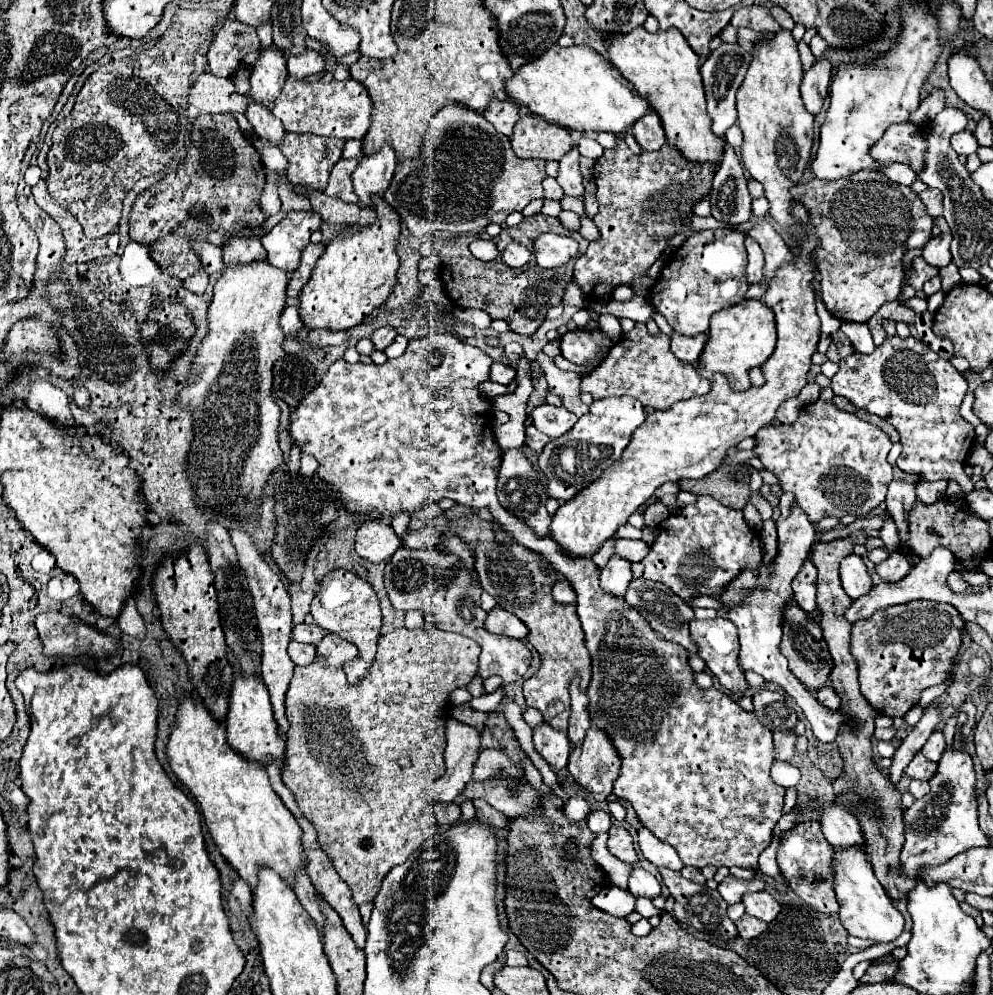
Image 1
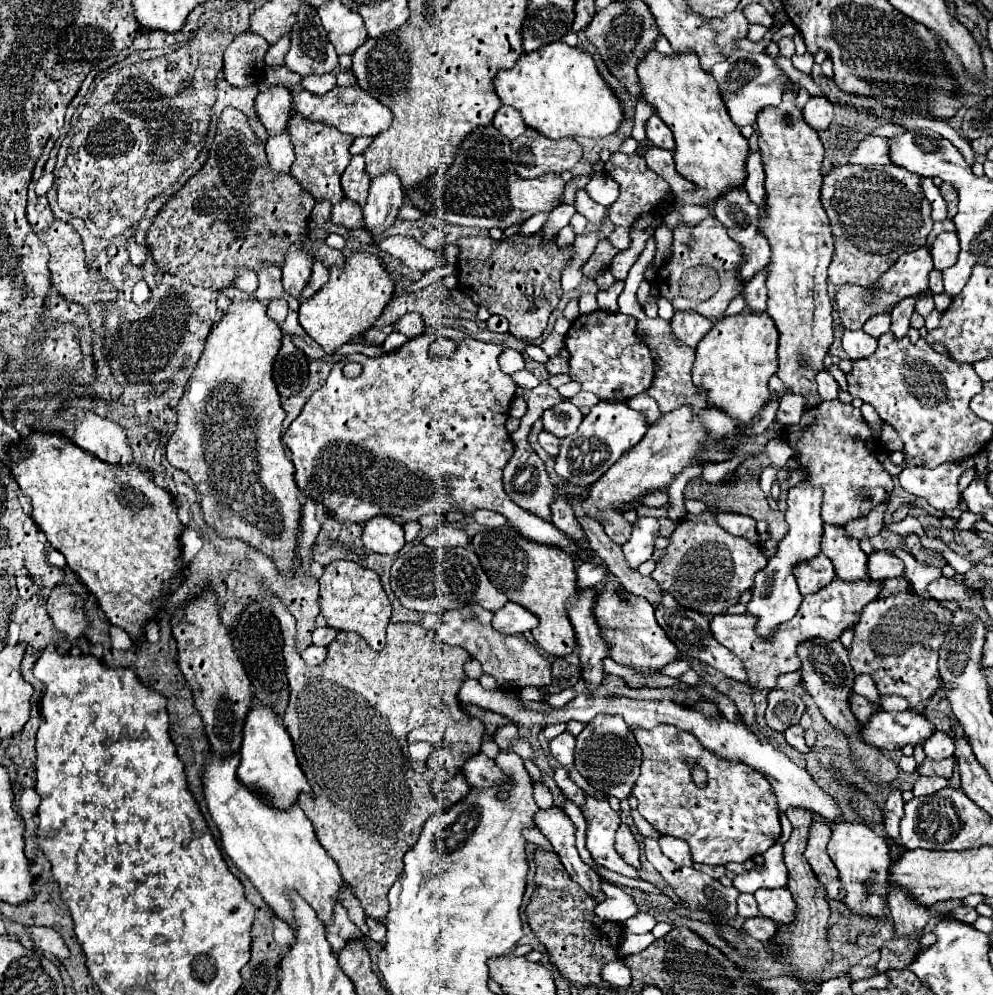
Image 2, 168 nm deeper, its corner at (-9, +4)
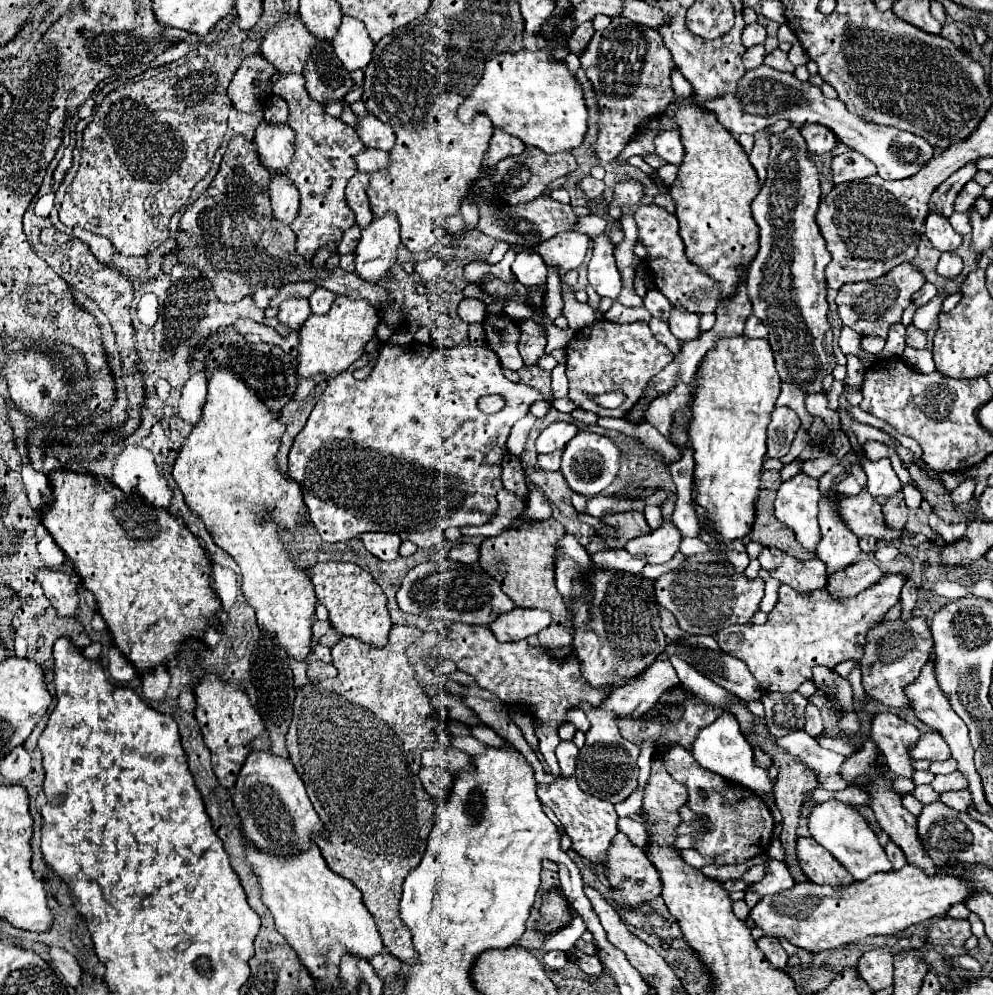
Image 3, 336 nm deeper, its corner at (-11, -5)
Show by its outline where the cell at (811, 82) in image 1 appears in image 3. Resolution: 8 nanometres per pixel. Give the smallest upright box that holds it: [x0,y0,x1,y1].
[802,125,836,153]

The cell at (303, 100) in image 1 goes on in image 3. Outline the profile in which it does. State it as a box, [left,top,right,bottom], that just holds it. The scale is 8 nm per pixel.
[354,113,396,151]

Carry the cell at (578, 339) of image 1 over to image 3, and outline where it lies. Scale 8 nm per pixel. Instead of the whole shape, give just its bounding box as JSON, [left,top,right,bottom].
[566,319,674,417]

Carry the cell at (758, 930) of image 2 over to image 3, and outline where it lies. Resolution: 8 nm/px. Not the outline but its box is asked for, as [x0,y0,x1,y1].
[758,937,788,969]

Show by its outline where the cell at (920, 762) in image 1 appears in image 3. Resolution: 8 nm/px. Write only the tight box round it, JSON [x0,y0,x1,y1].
[930,771,968,793]

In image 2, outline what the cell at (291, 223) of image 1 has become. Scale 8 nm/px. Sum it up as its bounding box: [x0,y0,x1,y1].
[282,244,312,300]

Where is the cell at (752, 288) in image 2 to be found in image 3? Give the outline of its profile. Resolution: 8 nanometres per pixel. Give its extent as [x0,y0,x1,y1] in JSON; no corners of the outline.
[744,313,768,337]

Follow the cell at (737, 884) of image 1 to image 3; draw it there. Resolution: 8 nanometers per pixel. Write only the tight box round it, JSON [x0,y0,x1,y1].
[746,857,794,897]

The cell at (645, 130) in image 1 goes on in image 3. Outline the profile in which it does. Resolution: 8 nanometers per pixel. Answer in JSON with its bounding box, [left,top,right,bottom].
[654,131,684,165]

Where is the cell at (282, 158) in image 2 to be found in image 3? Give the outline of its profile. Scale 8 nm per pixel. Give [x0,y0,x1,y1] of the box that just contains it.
[268,173,298,225]

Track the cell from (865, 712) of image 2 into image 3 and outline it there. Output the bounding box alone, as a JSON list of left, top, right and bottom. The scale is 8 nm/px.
[870,713,920,777]

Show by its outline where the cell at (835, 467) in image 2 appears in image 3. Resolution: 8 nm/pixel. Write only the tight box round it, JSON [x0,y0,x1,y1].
[832,487,904,541]

